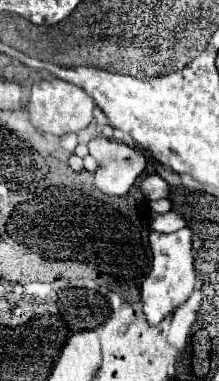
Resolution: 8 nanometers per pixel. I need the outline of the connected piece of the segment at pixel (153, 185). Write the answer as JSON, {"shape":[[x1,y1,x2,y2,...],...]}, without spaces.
{"shape":[[151,174,147,178,143,178,141,182,141,192,147,200,159,200,159,198,167,198,169,196,169,184,159,176,159,174]]}

